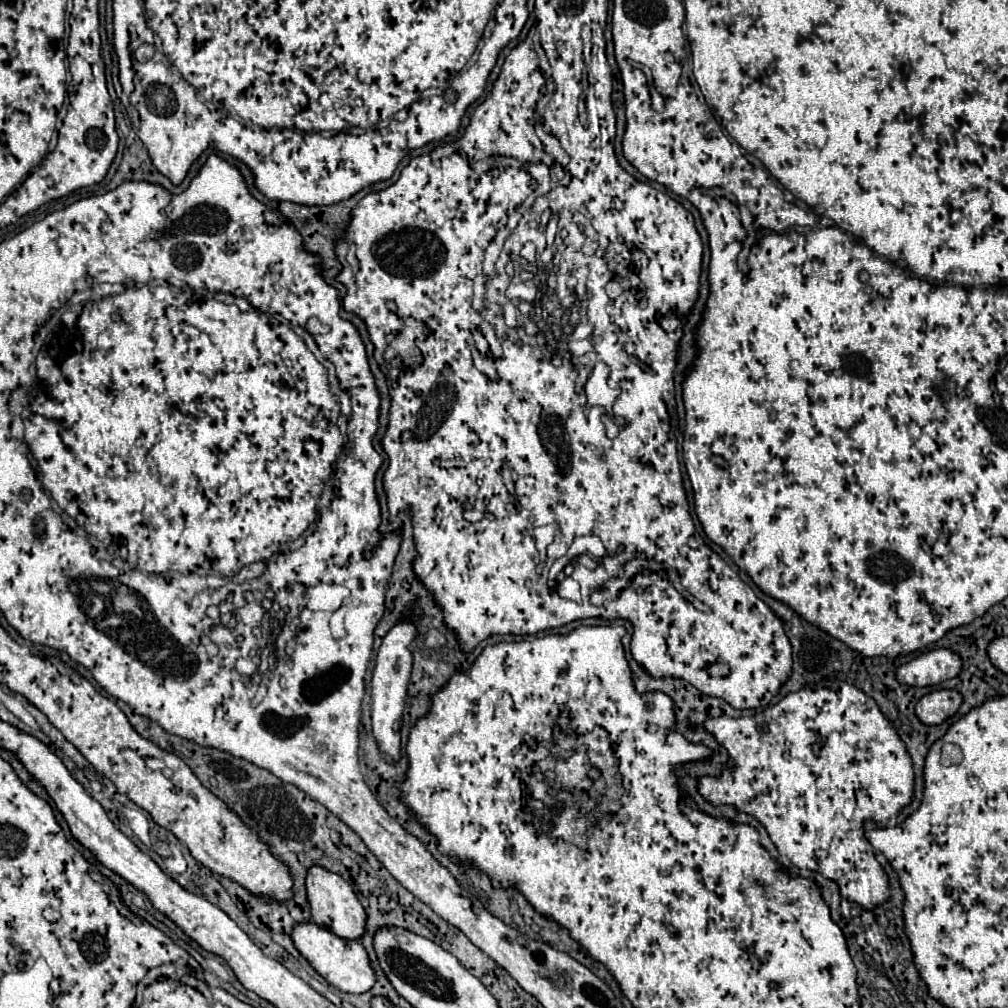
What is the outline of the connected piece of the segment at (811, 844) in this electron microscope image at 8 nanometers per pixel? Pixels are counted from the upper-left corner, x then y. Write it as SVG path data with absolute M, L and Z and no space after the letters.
M842 683L838 689L808 689L786 695L780 703L752 717L716 717L708 719L704 727L724 745L732 757L732 767L724 771L722 779L702 777L700 793L714 805L726 803L756 817L768 831L782 860L798 869L818 871L840 885L840 895L848 901L860 903L864 909L890 899L888 877L874 857L874 849L864 837L864 821L878 824L894 819L914 795L914 771L910 755L894 725L882 715L876 701Z

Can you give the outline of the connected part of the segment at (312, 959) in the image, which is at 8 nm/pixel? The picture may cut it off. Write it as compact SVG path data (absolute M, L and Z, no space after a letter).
M306 921L306 923L298 923L298 927L294 927L292 931L292 943L296 945L296 949L300 951L302 957L308 959L308 963L334 987L338 987L340 991L346 993L364 993L368 989L372 989L372 985L376 983L374 979L374 971L370 967L368 955L362 947L360 941L354 939L342 939L338 935L334 935L330 929L316 925L314 921Z

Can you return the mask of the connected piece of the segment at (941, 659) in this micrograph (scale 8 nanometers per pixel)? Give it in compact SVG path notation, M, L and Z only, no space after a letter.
M948 649L926 651L896 669L896 679L912 687L932 687L960 673L960 657Z

